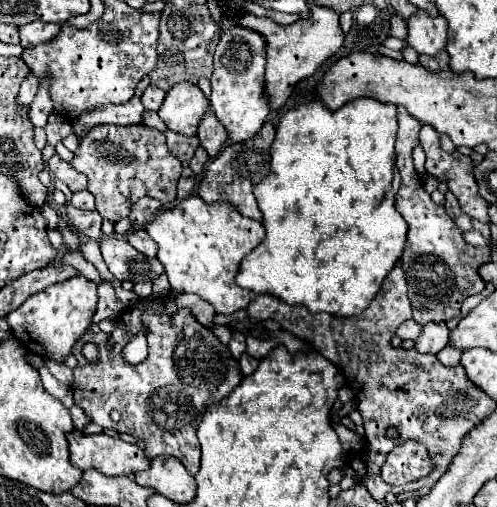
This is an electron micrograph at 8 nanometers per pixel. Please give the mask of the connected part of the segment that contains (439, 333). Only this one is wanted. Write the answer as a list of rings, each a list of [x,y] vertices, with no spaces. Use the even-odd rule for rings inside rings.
[[[426,324],[416,340],[416,350],[422,354],[438,354],[448,344],[448,338],[450,330],[446,324]]]

